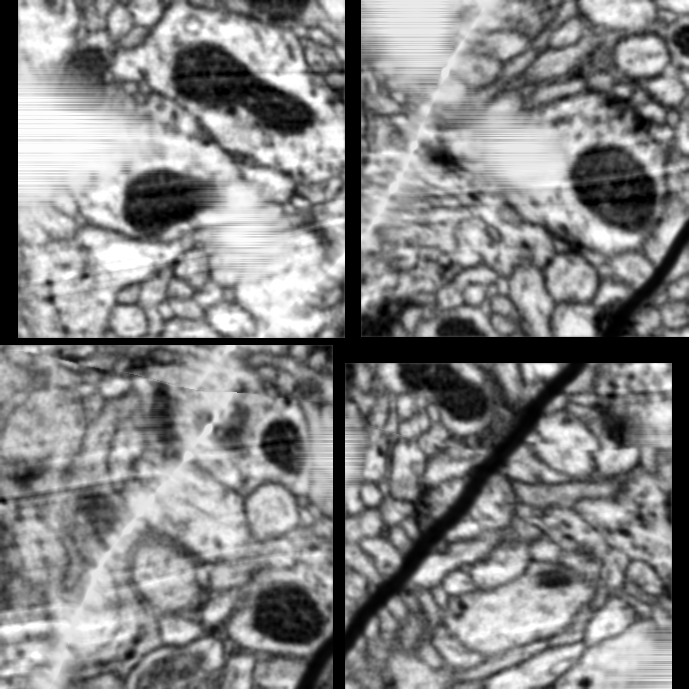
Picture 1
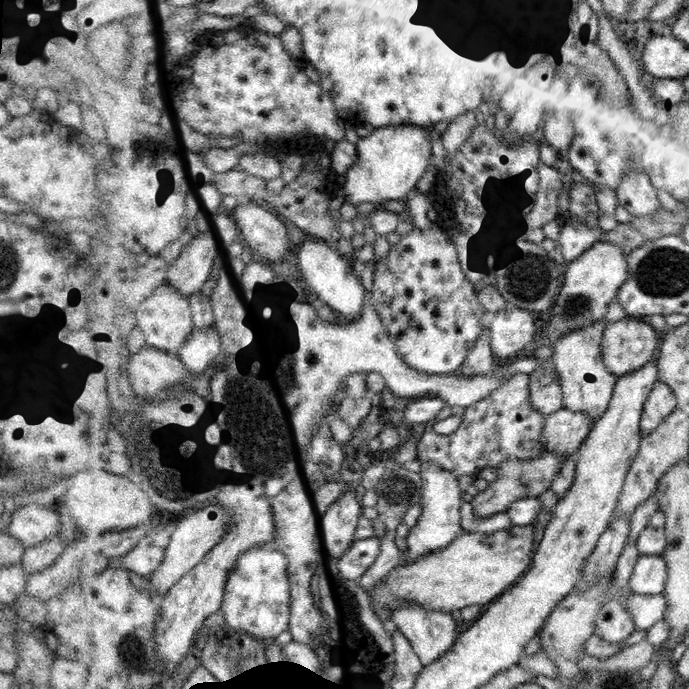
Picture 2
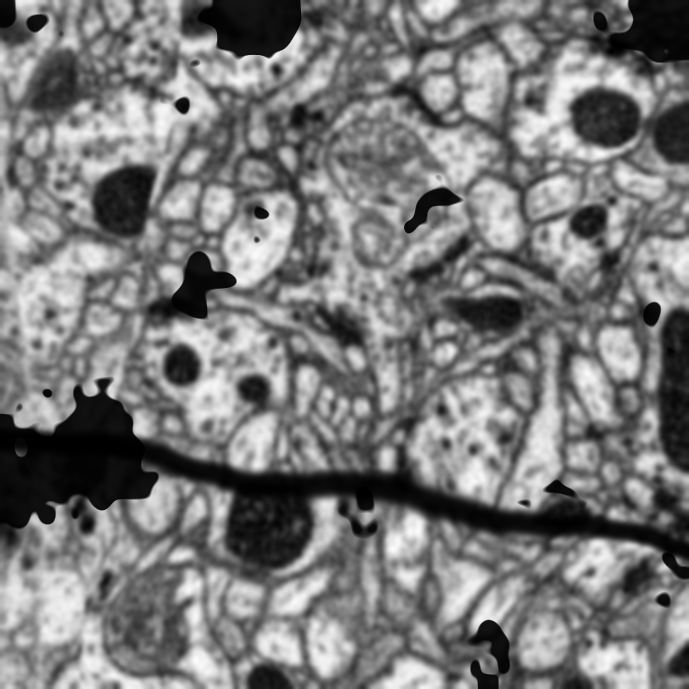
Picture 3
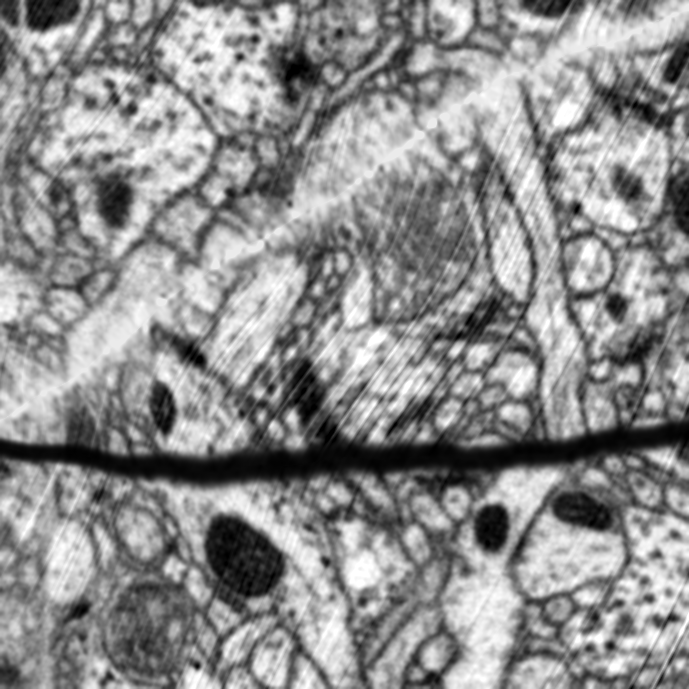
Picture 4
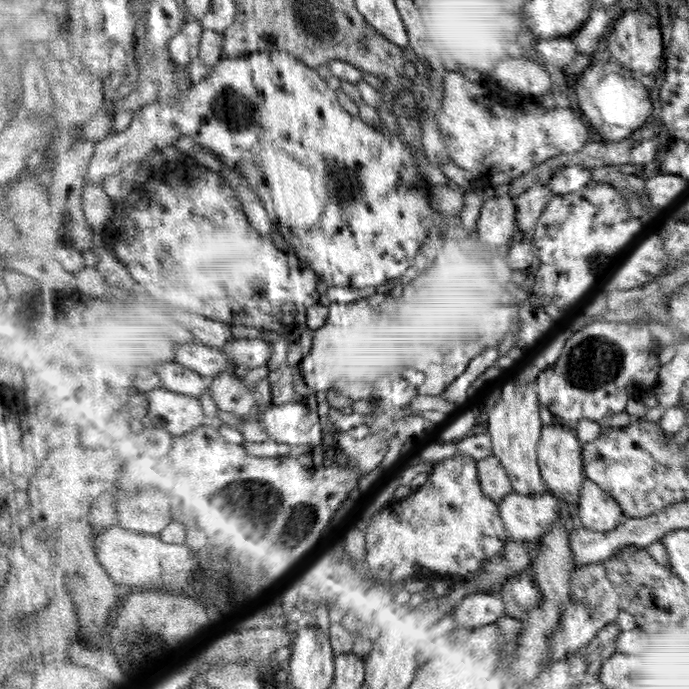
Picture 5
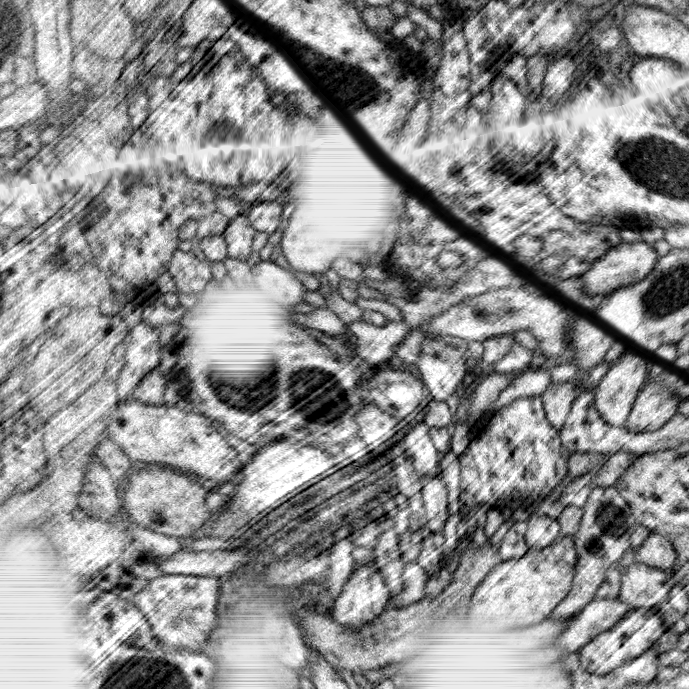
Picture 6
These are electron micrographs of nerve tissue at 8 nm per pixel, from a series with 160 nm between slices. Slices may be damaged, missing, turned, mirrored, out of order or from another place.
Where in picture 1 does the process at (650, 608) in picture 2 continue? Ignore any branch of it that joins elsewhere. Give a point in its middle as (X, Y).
(539, 672)

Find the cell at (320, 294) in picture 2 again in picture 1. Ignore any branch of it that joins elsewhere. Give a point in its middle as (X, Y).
(231, 319)

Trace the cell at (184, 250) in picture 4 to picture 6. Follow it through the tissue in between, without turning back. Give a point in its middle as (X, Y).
(240, 238)

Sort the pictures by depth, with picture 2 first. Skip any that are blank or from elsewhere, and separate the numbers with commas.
2, 5, 6, 1, 3, 4

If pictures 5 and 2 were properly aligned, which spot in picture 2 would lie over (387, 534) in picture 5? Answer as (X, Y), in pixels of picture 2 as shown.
(438, 452)

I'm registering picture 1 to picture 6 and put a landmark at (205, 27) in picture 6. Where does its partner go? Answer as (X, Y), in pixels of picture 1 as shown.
(128, 82)

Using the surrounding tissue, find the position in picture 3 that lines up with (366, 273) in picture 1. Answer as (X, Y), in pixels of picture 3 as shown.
(341, 255)

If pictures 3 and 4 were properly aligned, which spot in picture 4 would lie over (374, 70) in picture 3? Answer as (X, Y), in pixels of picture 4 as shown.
(384, 121)

